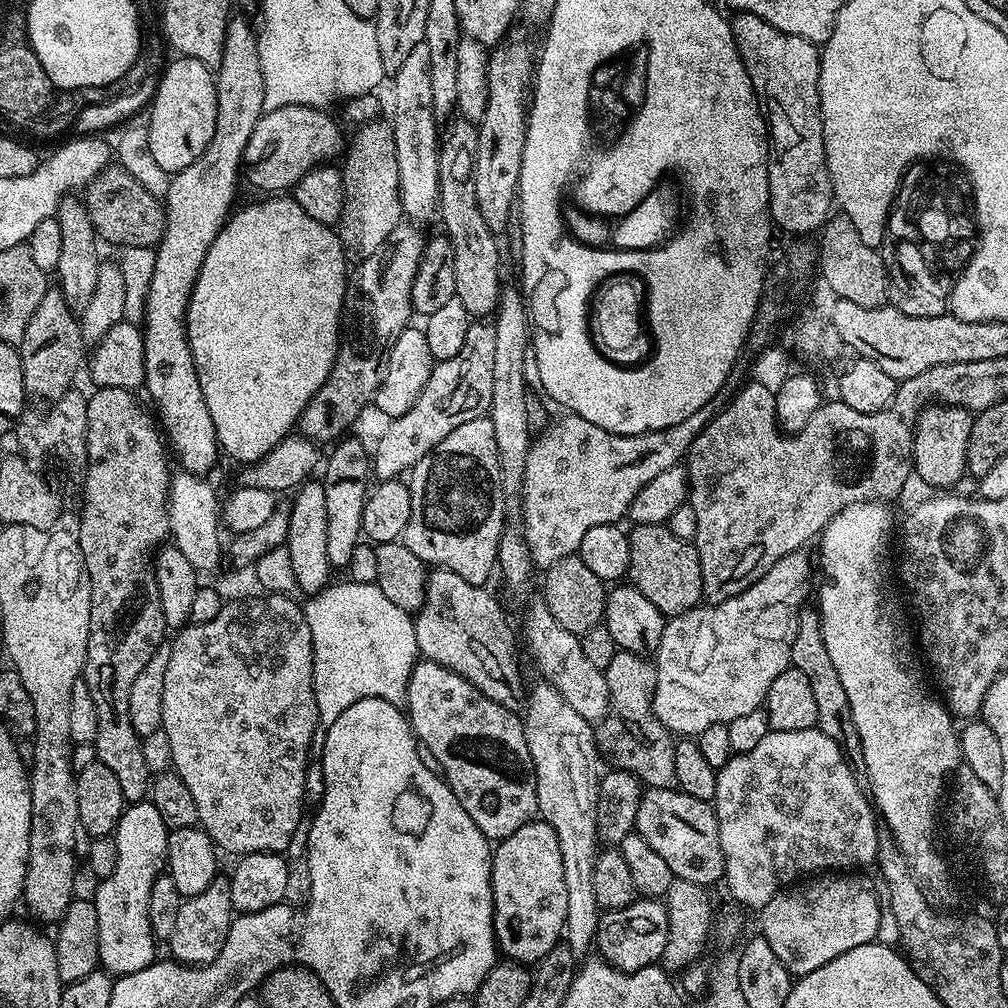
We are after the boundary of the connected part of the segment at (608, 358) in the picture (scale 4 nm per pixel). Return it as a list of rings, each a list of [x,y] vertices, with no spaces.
[[[612,268],[612,272],[604,272],[604,276],[592,280],[588,296],[584,296],[584,340],[596,352],[596,360],[604,360],[616,372],[644,372],[644,368],[656,364],[660,336],[656,336],[656,324],[652,324],[652,284],[648,284],[648,272],[644,268]]]

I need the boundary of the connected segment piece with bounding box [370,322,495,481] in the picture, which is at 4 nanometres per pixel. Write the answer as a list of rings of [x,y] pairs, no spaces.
[[[469,323],[462,350],[454,358],[433,363],[430,378],[422,386],[422,394],[418,394],[418,402],[389,423],[392,425],[381,434],[376,452],[374,448],[370,468],[377,481],[394,480],[411,473],[412,467],[422,462],[450,430],[458,430],[458,426],[488,415],[490,398],[494,398],[494,332],[491,323]]]

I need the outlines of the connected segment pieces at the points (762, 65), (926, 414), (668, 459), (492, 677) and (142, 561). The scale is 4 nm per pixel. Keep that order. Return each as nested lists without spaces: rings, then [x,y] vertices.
[[[735,13],[730,23],[736,53],[744,63],[770,137],[768,213],[779,231],[815,233],[834,208],[820,117],[821,49],[806,38],[779,32],[756,14]]]
[[[931,403],[920,413],[916,437],[912,443],[912,462],[917,477],[921,476],[932,490],[952,490],[966,476],[967,450],[973,413],[953,404]]]
[[[711,407],[698,410],[694,414],[690,414],[690,418],[682,418],[682,422],[674,422],[674,426],[663,428],[657,432],[643,432],[642,434],[634,434],[633,436],[619,436],[610,430],[602,430],[602,426],[594,426],[594,422],[586,422],[586,418],[564,414],[560,421],[549,423],[543,433],[537,435],[533,439],[532,444],[528,447],[526,454],[526,470],[522,474],[522,490],[518,505],[524,511],[522,515],[522,527],[524,537],[528,543],[528,549],[532,555],[533,565],[539,566],[541,569],[546,569],[554,562],[558,562],[558,558],[566,558],[579,553],[580,543],[583,536],[586,535],[586,530],[590,530],[590,526],[602,526],[603,524],[620,524],[628,515],[628,507],[630,502],[634,502],[634,494],[638,494],[638,490],[642,490],[642,486],[646,486],[646,482],[651,482],[658,474],[662,474],[662,470],[670,470],[677,467],[687,457],[690,446],[694,442],[694,438],[698,438],[698,434],[702,434],[702,430],[712,421],[714,412]]]
[[[436,568],[428,578],[424,605],[414,616],[419,655],[466,678],[486,698],[515,709],[516,699],[526,692],[526,684],[520,681],[520,664],[516,661],[518,636],[512,633],[503,606],[488,590],[466,582],[466,578],[450,570]]]
[[[104,387],[96,388],[93,393],[88,396],[87,402],[88,465],[82,473],[84,509],[80,512],[78,531],[82,558],[92,587],[90,634],[82,679],[90,690],[90,698],[94,698],[94,707],[98,709],[96,758],[114,773],[114,778],[118,778],[125,801],[139,804],[149,795],[150,773],[146,758],[142,758],[142,738],[130,723],[130,686],[134,686],[134,678],[138,678],[142,666],[150,662],[154,650],[165,639],[166,625],[162,618],[162,602],[158,598],[154,553],[170,536],[168,487],[172,470],[168,468],[166,444],[161,431],[140,406],[133,391]]]

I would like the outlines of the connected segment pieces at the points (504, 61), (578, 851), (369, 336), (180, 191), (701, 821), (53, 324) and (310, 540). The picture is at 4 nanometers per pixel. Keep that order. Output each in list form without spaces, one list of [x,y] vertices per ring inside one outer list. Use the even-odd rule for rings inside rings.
[[[505,39],[488,53],[486,114],[482,114],[478,121],[476,161],[472,175],[474,195],[478,198],[478,214],[482,214],[486,226],[494,234],[506,231],[508,219],[514,216],[526,127],[526,82],[534,76],[534,48],[524,40],[512,39]]]
[[[539,682],[527,689],[526,701],[528,709],[522,712],[524,721],[524,733],[526,742],[530,746],[530,758],[534,762],[534,774],[536,775],[536,793],[538,802],[536,810],[539,819],[545,820],[558,834],[558,847],[562,849],[562,874],[566,878],[566,922],[564,923],[563,939],[570,946],[570,950],[577,958],[589,955],[596,939],[598,922],[602,910],[594,898],[594,862],[598,851],[598,794],[600,793],[601,769],[596,769],[598,761],[598,749],[596,747],[596,733],[593,725],[552,684]]]
[[[401,222],[394,234],[390,234],[390,238],[386,238],[374,254],[370,254],[370,258],[359,261],[351,269],[348,289],[344,292],[340,348],[336,351],[336,361],[326,382],[322,382],[298,421],[299,435],[317,446],[331,445],[337,438],[343,437],[347,433],[344,431],[363,414],[364,407],[375,401],[390,350],[394,342],[398,342],[398,334],[409,327],[411,320],[408,319],[413,319],[414,274],[418,272],[426,243],[426,236],[416,228],[419,227]]]
[[[233,15],[226,26],[222,58],[214,72],[218,102],[214,138],[210,138],[206,150],[202,150],[190,166],[169,179],[168,191],[162,197],[164,233],[154,248],[154,274],[150,278],[150,290],[144,295],[143,387],[148,388],[149,398],[160,411],[159,427],[171,451],[176,451],[179,467],[190,475],[203,478],[209,475],[207,472],[215,466],[216,459],[221,459],[222,449],[216,443],[214,418],[210,418],[206,398],[202,398],[202,386],[188,345],[186,317],[202,262],[233,211],[232,199],[236,196],[236,183],[242,180],[246,142],[250,142],[254,126],[258,126],[265,113],[259,45],[254,28],[252,32],[242,17]]]
[[[676,788],[643,789],[636,827],[639,836],[670,866],[677,880],[705,886],[720,884],[724,879],[724,855],[722,838],[718,834],[718,818],[715,807],[702,798],[690,798],[690,794]]]
[[[50,288],[43,295],[38,309],[34,310],[34,315],[26,326],[18,351],[23,368],[24,391],[31,399],[34,397],[51,402],[71,389],[71,382],[79,366],[81,369],[86,345],[81,338],[75,311],[65,302],[64,295],[58,288]]]
[[[309,478],[295,489],[292,498],[292,504],[290,503],[288,508],[288,538],[286,541],[290,554],[290,570],[294,570],[296,586],[301,593],[303,591],[308,592],[307,594],[323,592],[325,588],[329,587],[331,580],[328,579],[334,575],[330,557],[326,555],[326,490],[319,479]]]

